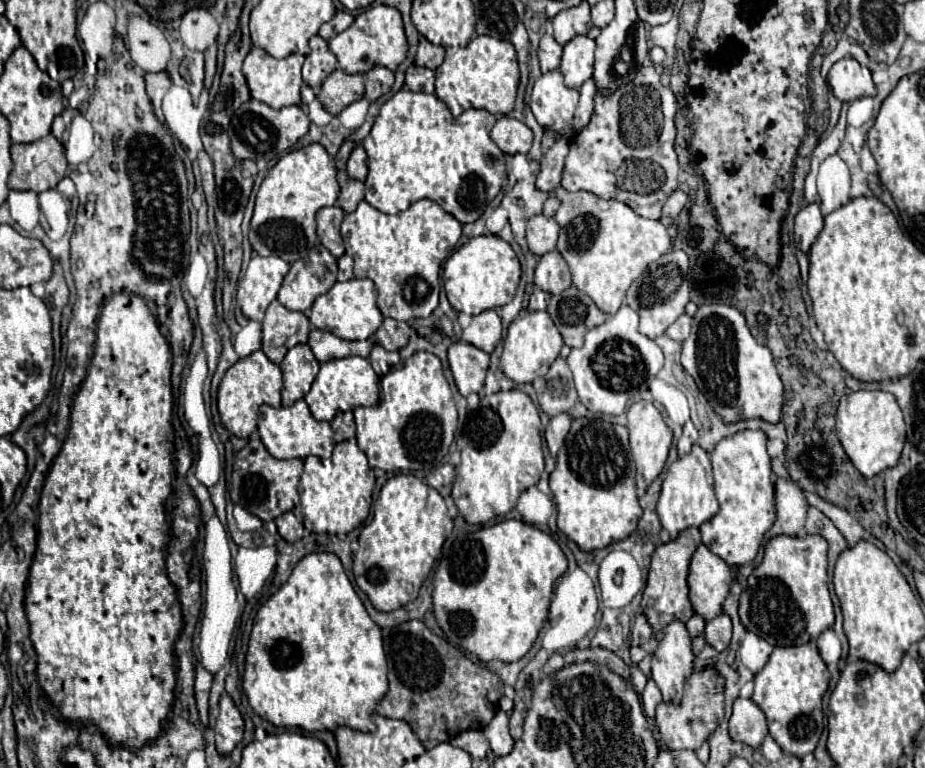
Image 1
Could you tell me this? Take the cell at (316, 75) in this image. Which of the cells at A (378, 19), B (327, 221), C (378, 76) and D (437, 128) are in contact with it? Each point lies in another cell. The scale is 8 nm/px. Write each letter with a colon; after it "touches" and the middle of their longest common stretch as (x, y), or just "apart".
A: touches (333, 54)
B: apart
C: apart
D: apart

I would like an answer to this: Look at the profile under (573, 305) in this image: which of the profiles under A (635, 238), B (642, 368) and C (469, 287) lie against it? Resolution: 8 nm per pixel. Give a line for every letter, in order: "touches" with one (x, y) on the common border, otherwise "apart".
A: touches (590, 299)
B: touches (588, 331)
C: apart

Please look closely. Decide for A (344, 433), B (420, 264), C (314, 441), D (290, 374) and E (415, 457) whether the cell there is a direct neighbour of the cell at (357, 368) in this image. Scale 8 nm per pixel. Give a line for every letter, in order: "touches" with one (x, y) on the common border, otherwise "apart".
A: touches (339, 413)
B: apart
C: touches (313, 415)
D: touches (313, 381)
E: touches (378, 400)

